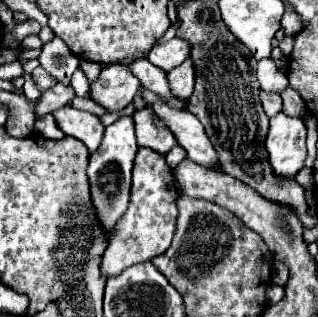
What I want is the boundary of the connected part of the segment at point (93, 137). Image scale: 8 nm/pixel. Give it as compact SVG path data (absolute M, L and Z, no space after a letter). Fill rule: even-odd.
M65 105L63 109L57 109L53 113L53 119L55 119L57 127L65 135L83 141L91 153L99 147L105 127L101 125L97 115L91 115L87 111L81 111L81 109L75 109L71 105Z

